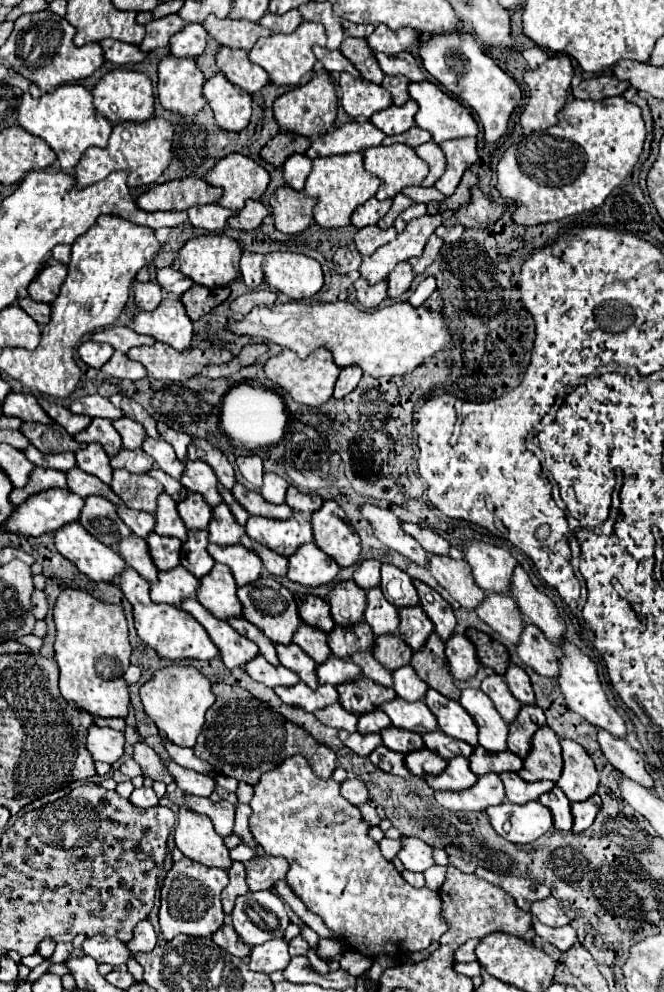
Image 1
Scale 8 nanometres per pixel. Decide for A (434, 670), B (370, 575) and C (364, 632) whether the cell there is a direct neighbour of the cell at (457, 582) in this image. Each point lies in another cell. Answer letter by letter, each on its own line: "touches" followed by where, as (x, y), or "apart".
A: apart
B: apart
C: apart

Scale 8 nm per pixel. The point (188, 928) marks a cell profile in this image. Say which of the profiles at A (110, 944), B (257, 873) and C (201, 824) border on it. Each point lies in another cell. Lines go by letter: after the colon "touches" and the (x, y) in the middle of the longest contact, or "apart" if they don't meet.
A: apart
B: apart
C: touches (206, 864)

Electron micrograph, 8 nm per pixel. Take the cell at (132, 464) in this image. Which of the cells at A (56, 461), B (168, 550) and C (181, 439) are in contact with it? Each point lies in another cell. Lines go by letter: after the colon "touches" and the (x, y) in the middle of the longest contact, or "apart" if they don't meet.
A: apart
B: apart
C: apart

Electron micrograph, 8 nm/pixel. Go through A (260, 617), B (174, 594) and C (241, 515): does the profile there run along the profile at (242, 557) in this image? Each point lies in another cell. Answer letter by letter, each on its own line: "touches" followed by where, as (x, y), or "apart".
A: touches (251, 581)
B: apart
C: apart

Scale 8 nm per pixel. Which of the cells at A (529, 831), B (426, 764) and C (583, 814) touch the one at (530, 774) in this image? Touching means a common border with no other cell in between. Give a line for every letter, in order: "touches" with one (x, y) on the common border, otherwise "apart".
A: apart
B: apart
C: apart

